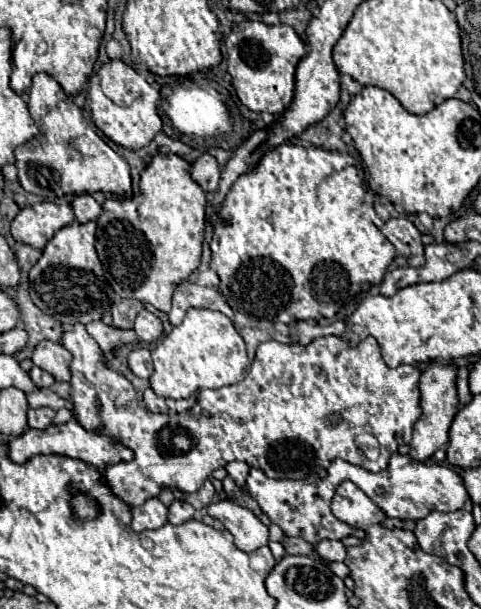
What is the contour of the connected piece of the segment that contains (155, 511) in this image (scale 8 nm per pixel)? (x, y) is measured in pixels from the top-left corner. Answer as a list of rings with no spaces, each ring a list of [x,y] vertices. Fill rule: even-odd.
[[[152,497],[150,501],[132,509],[132,529],[134,531],[160,529],[166,523],[168,523],[168,507],[158,497]]]

